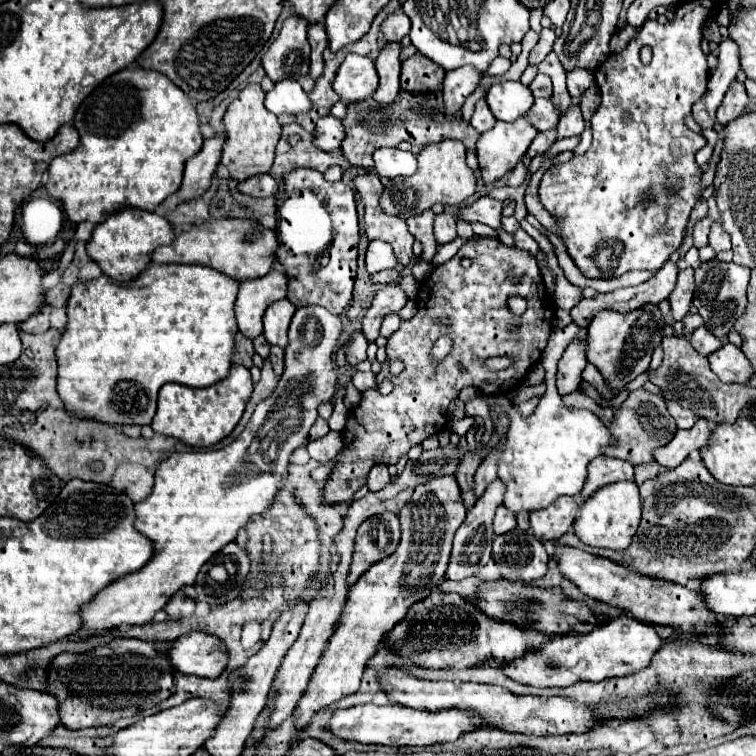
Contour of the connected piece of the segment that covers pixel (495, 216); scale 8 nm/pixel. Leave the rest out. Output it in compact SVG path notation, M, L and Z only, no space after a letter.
M480 197L478 201L474 201L472 205L464 207L458 213L458 219L464 219L468 223L472 221L480 221L484 225L490 225L494 229L500 227L500 219L502 219L502 203L490 197Z

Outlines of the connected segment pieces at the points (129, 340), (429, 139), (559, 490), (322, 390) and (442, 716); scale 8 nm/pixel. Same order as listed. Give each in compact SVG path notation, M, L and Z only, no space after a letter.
M150 263L140 275L136 275L130 281L114 281L112 277L106 277L106 275L100 275L98 279L92 279L92 281L78 281L72 287L72 295L66 305L68 325L56 347L56 357L58 357L58 385L56 387L58 387L58 395L64 401L66 409L70 409L78 417L90 417L90 419L98 419L98 421L114 423L114 425L124 425L124 423L146 425L154 417L156 397L164 383L180 383L188 387L210 387L212 383L226 377L232 367L234 335L238 333L238 325L236 325L236 317L234 317L236 293L238 293L238 281L234 281L232 277L218 273L216 269L206 267L206 265L156 265L156 263Z
M400 93L392 105L378 105L372 97L366 101L350 103L342 125L346 127L346 139L342 141L340 151L354 167L362 169L374 165L372 153L378 147L396 147L400 141L410 141L416 147L424 147L444 139L458 139L466 145L466 149L476 149L476 141L480 137L472 125L462 121L462 115L446 115L442 93L436 97L412 97L410 93Z
M570 323L564 329L552 331L548 345L542 353L542 365L546 369L546 393L540 397L540 403L532 413L532 417L522 419L522 415L514 409L514 405L506 397L500 397L500 395L486 397L490 409L500 405L500 409L510 419L506 449L498 463L498 477L506 481L504 505L512 513L536 511L550 505L562 495L578 495L588 477L588 469L586 469L588 463L594 457L602 455L604 447L614 445L614 437L610 435L610 429L602 423L602 419L588 409L566 407L554 385L556 365L564 349L568 347L570 339L574 339L578 331L580 331L580 325L576 323Z
M312 305L312 307L298 307L292 323L290 323L290 343L286 347L284 355L284 373L274 389L274 393L266 399L262 399L250 417L246 429L226 447L222 449L208 449L208 451L190 451L190 453L172 453L168 459L164 459L156 469L156 483L152 493L134 505L136 509L136 529L150 537L154 541L154 557L150 565L146 563L146 569L140 569L136 573L124 575L116 579L110 589L100 591L90 605L82 609L82 621L84 627L78 631L80 637L88 637L90 631L108 631L114 627L120 627L122 623L128 625L144 625L152 621L154 613L160 611L170 597L182 589L184 585L192 585L196 581L196 575L200 567L226 543L236 539L236 533L240 527L248 523L248 519L256 513L266 513L272 507L274 497L280 491L280 483L288 475L290 455L308 445L310 441L310 427L318 419L318 407L322 403L330 403L336 389L338 389L338 375L334 371L334 349L338 343L338 337L342 333L340 317L332 315L328 309Z
M366 703L366 705L356 705L350 709L336 709L332 713L330 723L324 729L344 741L402 747L402 745L432 745L432 743L456 741L462 733L478 729L478 725L480 725L478 715L468 715L458 709L428 713L428 711L418 711L404 705L378 707L374 703Z

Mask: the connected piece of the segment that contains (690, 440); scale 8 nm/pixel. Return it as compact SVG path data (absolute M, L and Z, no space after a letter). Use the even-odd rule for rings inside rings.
M698 417L696 425L692 429L676 431L674 439L668 445L656 449L654 459L660 465L664 465L666 469L674 469L690 455L690 451L702 449L704 445L708 445L710 435L712 435L712 431L708 429L708 421L704 417Z

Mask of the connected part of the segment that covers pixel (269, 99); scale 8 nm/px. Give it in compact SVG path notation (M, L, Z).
M278 81L266 93L266 109L274 115L306 115L312 109L308 93L300 87L298 81Z

